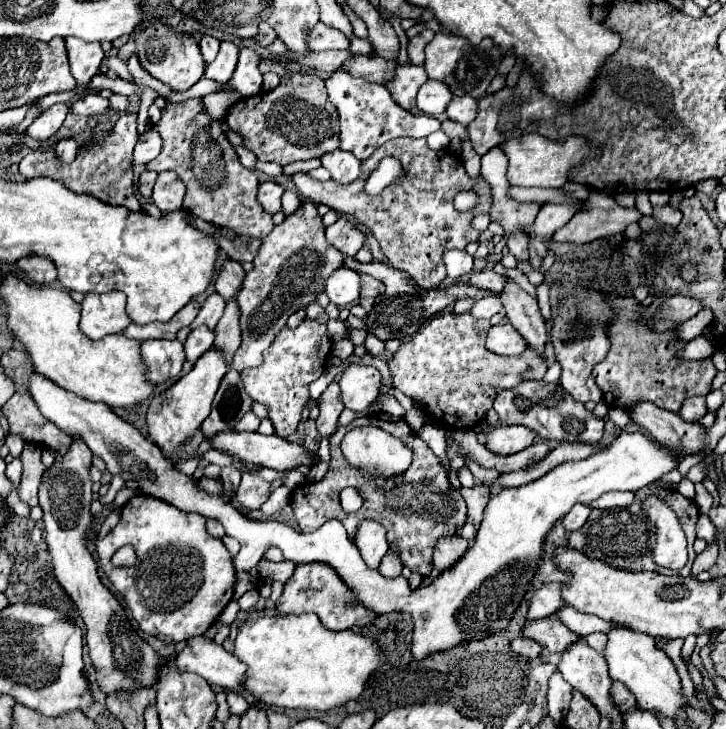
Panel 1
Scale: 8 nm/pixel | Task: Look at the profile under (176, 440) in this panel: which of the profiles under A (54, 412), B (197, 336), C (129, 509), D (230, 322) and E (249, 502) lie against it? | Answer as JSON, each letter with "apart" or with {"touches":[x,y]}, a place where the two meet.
{"A":{"touches":[158,446]},"B":{"touches":[202,355]},"C":"apart","D":{"touches":[223,354]},"E":"apart"}

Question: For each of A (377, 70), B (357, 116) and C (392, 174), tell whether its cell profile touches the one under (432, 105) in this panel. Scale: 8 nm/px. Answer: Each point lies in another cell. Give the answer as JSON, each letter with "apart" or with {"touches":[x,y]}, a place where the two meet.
{"A":"apart","B":{"touches":[429,115]},"C":"apart"}

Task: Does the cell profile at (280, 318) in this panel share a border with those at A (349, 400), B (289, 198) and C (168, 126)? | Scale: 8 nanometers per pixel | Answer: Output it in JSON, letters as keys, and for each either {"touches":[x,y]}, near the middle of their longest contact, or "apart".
{"A":"apart","B":{"touches":[295,209]},"C":{"touches":[269,233]}}

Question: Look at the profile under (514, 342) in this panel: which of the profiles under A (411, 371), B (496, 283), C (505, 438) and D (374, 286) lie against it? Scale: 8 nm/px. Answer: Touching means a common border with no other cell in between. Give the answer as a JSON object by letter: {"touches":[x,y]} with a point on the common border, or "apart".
{"A":{"touches":[496,352]},"B":"apart","C":"apart","D":"apart"}

